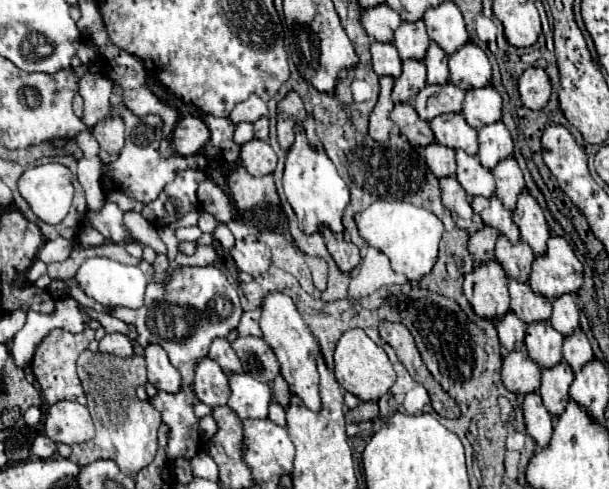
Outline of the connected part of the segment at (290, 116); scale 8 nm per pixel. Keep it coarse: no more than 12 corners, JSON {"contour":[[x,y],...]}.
{"contour":[[297,92],[277,104],[277,138],[283,150],[293,144],[301,124],[313,148],[321,148],[315,122]]}

